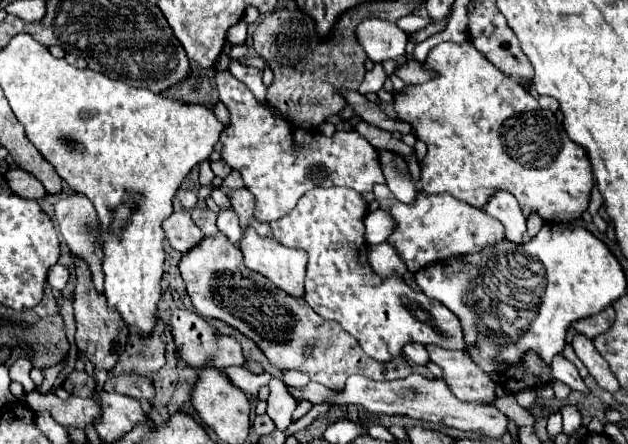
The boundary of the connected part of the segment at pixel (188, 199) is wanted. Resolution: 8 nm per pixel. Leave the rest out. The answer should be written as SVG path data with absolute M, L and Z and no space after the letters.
M180 189L180 191L176 193L176 197L180 199L180 203L182 203L184 209L194 209L196 203L198 203L196 193L192 193L192 191L182 191L182 189Z

